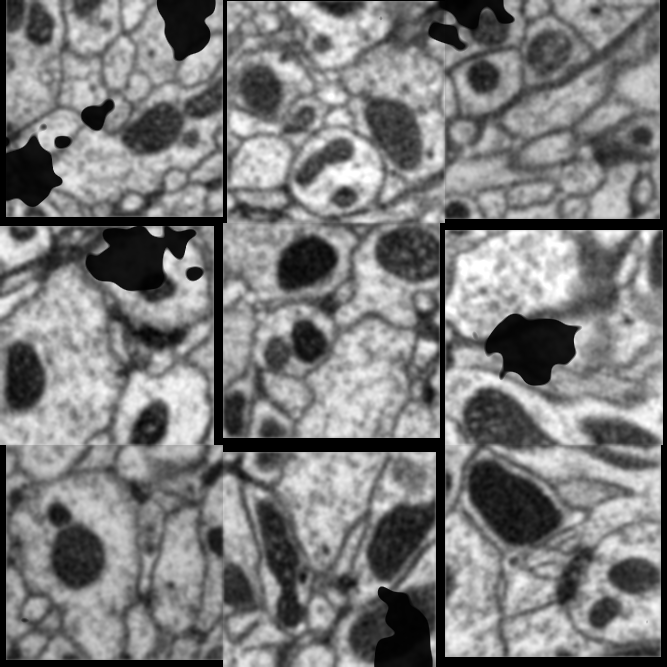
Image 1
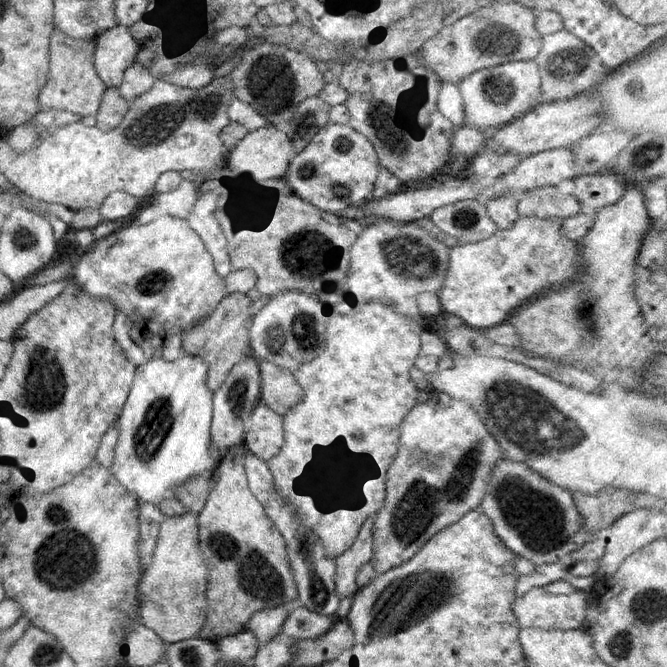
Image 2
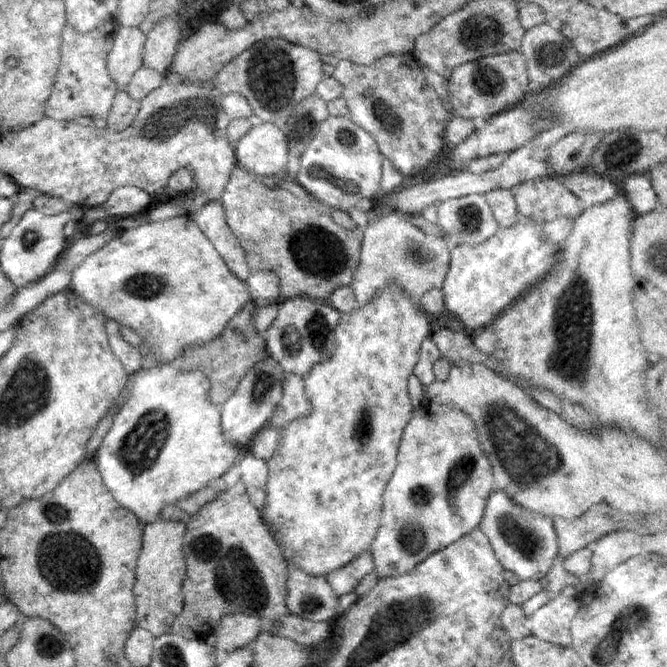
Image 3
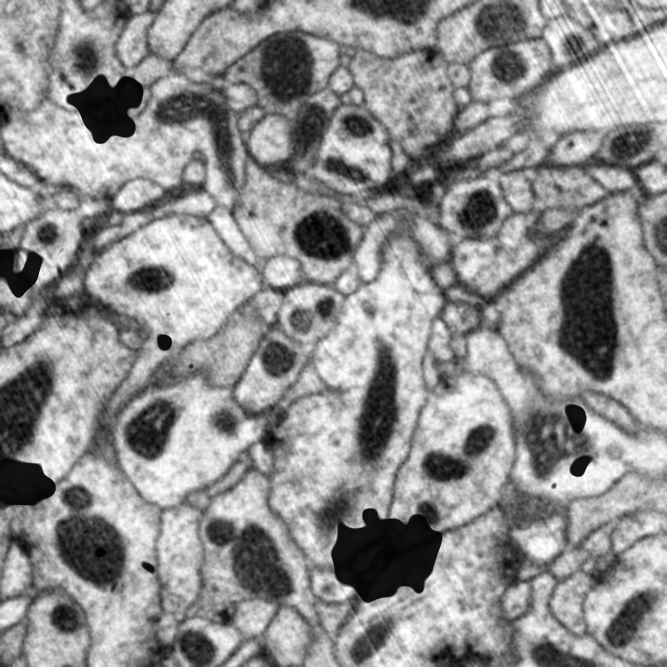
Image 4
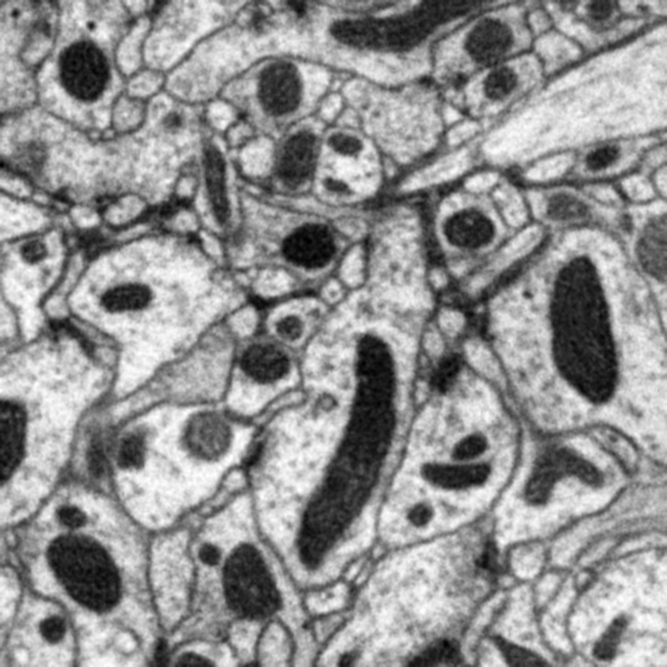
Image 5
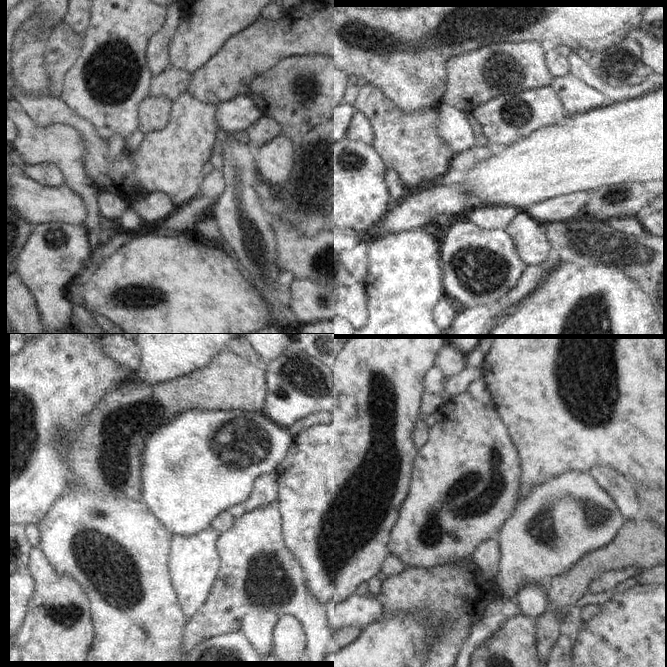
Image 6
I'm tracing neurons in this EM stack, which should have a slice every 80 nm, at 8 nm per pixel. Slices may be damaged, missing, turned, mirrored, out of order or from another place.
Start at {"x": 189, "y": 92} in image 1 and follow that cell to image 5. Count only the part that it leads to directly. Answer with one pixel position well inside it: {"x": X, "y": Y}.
{"x": 148, "y": 162}

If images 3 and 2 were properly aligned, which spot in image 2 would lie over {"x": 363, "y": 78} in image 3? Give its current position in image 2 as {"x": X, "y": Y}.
{"x": 365, "y": 83}

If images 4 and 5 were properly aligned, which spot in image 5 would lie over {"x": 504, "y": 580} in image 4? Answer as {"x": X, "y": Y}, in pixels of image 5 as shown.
{"x": 487, "y": 588}

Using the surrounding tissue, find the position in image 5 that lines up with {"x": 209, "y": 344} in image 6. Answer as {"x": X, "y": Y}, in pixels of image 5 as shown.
{"x": 178, "y": 340}

